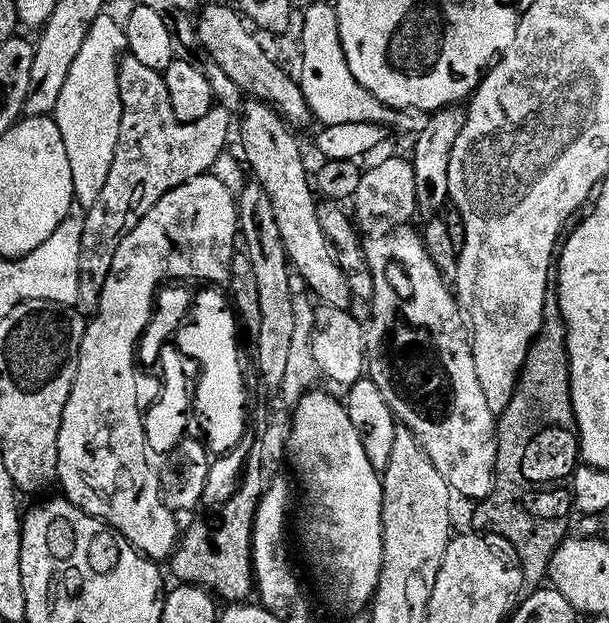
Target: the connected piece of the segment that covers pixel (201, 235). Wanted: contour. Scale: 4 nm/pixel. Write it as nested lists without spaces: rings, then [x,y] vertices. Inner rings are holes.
[[[205,175],[195,177],[190,183],[186,183],[182,187],[178,187],[174,191],[170,191],[157,205],[144,216],[142,223],[138,223],[138,227],[134,227],[134,231],[130,231],[130,235],[126,235],[126,239],[122,239],[122,247],[118,247],[118,255],[114,255],[114,267],[110,267],[110,279],[106,279],[106,291],[102,291],[102,299],[100,300],[100,309],[91,318],[90,324],[84,331],[84,342],[80,348],[80,362],[78,363],[78,375],[74,379],[74,387],[70,391],[70,399],[66,403],[66,411],[62,415],[62,427],[58,435],[58,478],[59,488],[64,488],[63,496],[72,504],[77,505],[83,513],[89,513],[92,517],[96,517],[99,521],[103,521],[105,525],[116,530],[121,537],[125,537],[128,542],[136,548],[139,553],[144,554],[149,561],[153,563],[167,562],[169,558],[176,552],[180,538],[183,537],[185,530],[192,525],[194,520],[193,512],[186,510],[169,510],[164,505],[163,495],[161,493],[161,478],[158,476],[157,470],[152,470],[152,457],[144,448],[150,445],[144,439],[132,439],[124,437],[124,429],[130,433],[132,431],[140,433],[146,427],[146,417],[136,417],[136,386],[133,385],[132,377],[132,345],[136,339],[136,334],[140,333],[140,329],[144,327],[144,321],[147,321],[148,312],[151,311],[154,303],[153,288],[157,281],[163,277],[172,277],[177,283],[200,283],[196,281],[209,281],[209,286],[224,287],[229,284],[232,279],[232,261],[238,253],[238,201],[230,191],[226,189],[213,175]]]

